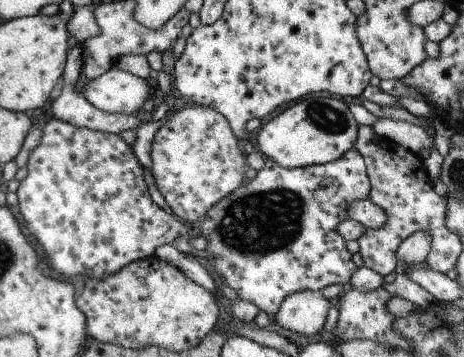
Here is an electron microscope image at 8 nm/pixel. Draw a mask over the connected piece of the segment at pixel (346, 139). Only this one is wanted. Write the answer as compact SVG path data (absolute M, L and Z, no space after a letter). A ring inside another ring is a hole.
M311 96L285 108L259 128L256 148L265 159L288 169L324 165L340 159L355 146L360 125L344 101L331 96Z

